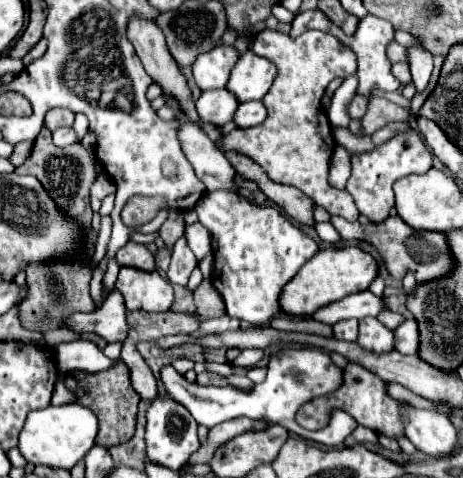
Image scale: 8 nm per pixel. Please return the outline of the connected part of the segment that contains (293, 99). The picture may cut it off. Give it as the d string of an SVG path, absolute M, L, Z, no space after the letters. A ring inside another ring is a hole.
M270 28L256 32L250 50L276 62L278 66L276 82L264 96L268 118L258 126L226 134L224 146L232 146L232 150L240 150L240 154L248 154L248 158L256 158L256 162L260 162L272 180L296 186L316 204L324 206L328 214L336 214L352 222L358 220L360 212L356 210L350 192L336 190L328 184L328 166L334 150L334 138L328 116L320 106L320 98L334 78L356 74L356 54L332 34L308 30L298 38L290 38L288 34Z

